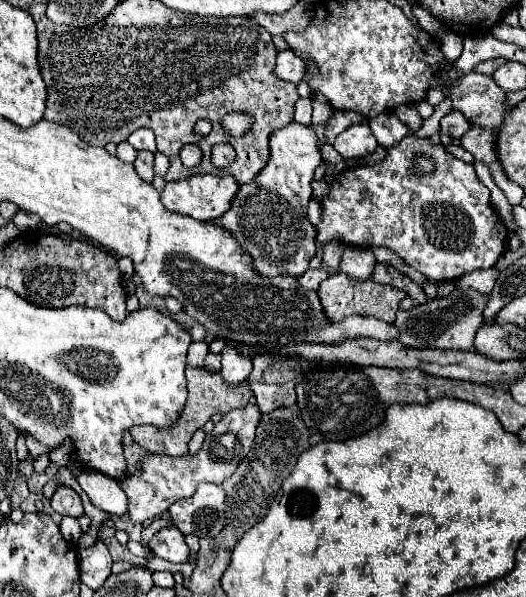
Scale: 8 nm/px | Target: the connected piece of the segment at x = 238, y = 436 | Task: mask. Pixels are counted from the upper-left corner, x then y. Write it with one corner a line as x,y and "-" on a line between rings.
249,403
241,409
233,409
215,425
213,433
205,437
205,445
199,455
183,455
183,457
169,457
169,455
147,455
141,461
141,469
135,475
125,477
119,481
121,489
127,493
129,499
129,517
135,523
143,523
145,519
155,519
163,511
171,507
177,499
191,497
195,493
195,485
201,481
207,483
223,483
227,477
233,475
239,461
245,459
245,455
251,451
255,429
261,419
261,411
255,403

